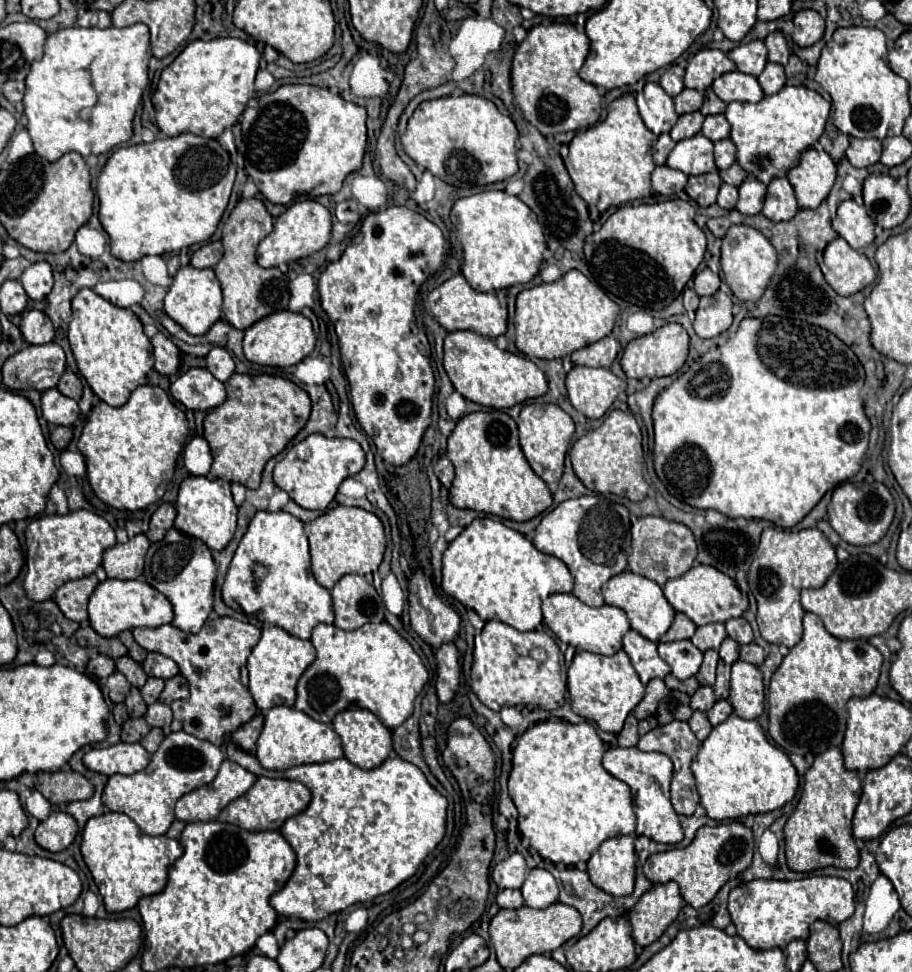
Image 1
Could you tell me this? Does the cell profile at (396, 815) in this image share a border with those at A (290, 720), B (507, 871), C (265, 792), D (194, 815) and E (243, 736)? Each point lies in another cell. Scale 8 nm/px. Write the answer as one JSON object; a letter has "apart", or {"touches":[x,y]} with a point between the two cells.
{"A":{"touches":[294,765]},"B":"apart","C":{"touches":[295,781]},"D":{"touches":[241,765]},"E":{"touches":[241,749]}}

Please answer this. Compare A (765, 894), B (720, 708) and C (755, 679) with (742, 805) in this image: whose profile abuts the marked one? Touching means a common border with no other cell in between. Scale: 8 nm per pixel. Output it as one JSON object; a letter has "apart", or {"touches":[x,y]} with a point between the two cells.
{"A":"apart","B":{"touches":[723,720]},"C":{"touches":[743,717]}}

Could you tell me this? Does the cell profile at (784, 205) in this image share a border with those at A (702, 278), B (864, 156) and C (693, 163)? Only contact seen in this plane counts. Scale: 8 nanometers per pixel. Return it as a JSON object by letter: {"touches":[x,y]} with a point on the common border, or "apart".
{"A":"apart","B":"apart","C":"apart"}

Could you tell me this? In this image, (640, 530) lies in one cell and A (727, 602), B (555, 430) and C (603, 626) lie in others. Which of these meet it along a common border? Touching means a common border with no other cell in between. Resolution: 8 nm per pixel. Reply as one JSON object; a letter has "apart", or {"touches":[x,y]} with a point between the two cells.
{"A":{"touches":[679,576]},"B":"apart","C":"apart"}

